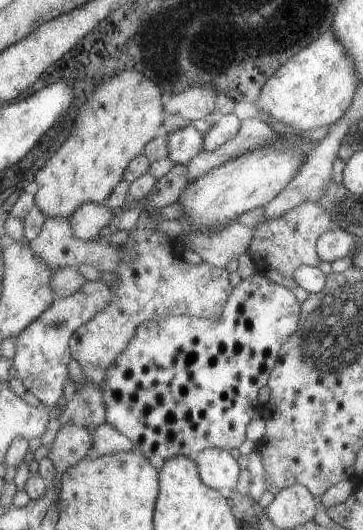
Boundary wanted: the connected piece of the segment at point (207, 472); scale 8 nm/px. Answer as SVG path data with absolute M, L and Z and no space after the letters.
M207 448L195 459L202 480L212 488L225 493L237 490L242 474L239 461L223 448Z

